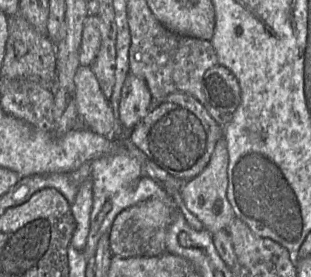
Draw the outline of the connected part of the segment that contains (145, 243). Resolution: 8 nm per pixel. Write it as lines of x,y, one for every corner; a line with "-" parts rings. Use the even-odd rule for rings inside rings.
162,189
161,194
140,202
121,211
115,218
110,233
109,246
112,256
119,258
155,257
166,252
166,234
174,218
174,211
178,210
168,194

